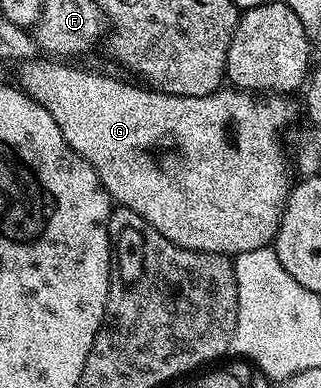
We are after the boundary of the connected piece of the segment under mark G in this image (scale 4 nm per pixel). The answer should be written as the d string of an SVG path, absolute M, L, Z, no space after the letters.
M48 59L25 61L20 67L22 69L20 88L36 104L43 105L48 111L48 115L52 115L52 119L56 119L56 127L60 127L60 131L66 142L72 147L72 151L79 153L94 168L100 183L119 206L136 211L153 229L160 231L160 235L164 235L173 245L179 245L181 249L196 249L200 253L237 255L265 249L273 242L275 234L278 233L278 224L282 221L282 211L286 208L286 201L290 197L292 188L288 153L287 150L286 153L282 150L282 145L278 142L278 128L286 121L286 112L290 109L290 105L286 101L289 100L270 99L267 100L270 102L265 105L262 102L265 100L255 99L249 92L239 91L233 87L223 87L218 92L209 93L203 97L171 97L169 93L151 91L149 88L146 88L147 90L137 89L134 85L124 85L112 77L84 73L82 70L72 69L68 65L71 64L53 63Z

